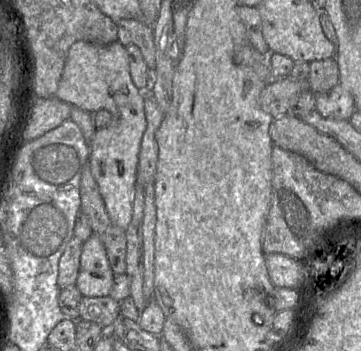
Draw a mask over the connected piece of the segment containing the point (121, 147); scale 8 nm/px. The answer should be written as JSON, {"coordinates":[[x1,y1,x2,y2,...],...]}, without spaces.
{"coordinates":[[86,41,75,42,69,48,55,97,92,114,100,110,108,110,112,114,110,124,105,128,97,129,89,143,90,155,88,164,110,219,115,225,126,230,132,220,139,152,142,137,147,128,144,92,139,90,132,81,126,47,118,41,107,45]]}

